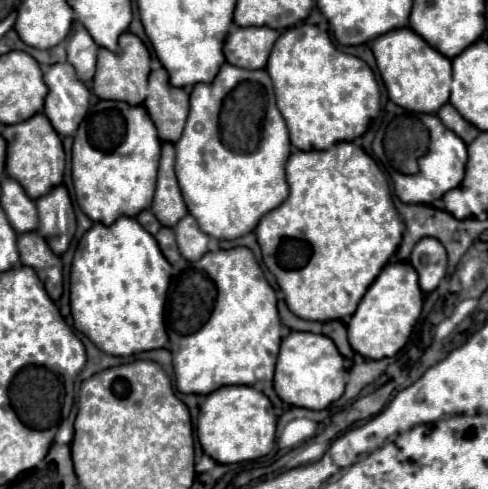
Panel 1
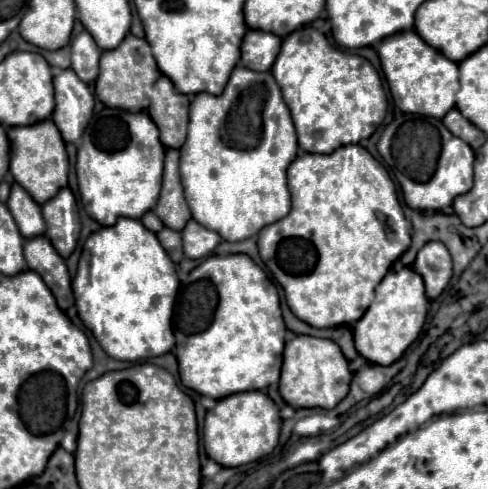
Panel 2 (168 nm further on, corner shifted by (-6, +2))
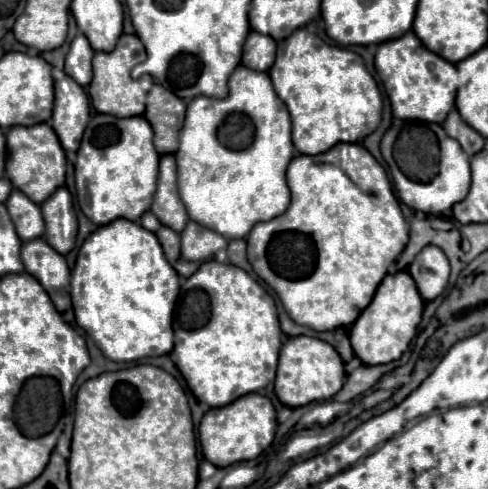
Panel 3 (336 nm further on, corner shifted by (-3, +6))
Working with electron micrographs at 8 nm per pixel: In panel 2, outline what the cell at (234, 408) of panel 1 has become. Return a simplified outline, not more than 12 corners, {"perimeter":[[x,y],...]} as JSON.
{"perimeter":[[264,391],[232,393],[206,413],[204,449],[240,467],[278,445]]}

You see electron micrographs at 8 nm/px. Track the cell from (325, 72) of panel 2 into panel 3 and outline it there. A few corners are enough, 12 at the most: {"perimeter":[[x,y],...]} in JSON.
{"perimeter":[[307,29],[269,77],[299,153],[361,143],[381,123],[363,59]]}

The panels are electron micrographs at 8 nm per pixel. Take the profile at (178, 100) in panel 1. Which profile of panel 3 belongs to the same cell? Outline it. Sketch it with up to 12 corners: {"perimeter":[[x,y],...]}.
{"perimeter":[[155,83],[145,119],[161,155],[175,153],[185,101]]}

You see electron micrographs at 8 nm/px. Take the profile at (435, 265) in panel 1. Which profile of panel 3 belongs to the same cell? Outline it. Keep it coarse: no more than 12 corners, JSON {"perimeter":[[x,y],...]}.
{"perimeter":[[427,245],[409,267],[425,301],[447,287],[449,261]]}

